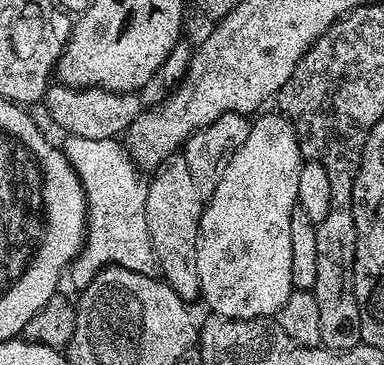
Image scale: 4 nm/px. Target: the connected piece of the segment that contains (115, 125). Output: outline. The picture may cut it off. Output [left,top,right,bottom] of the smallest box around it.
[43,85,143,139]

